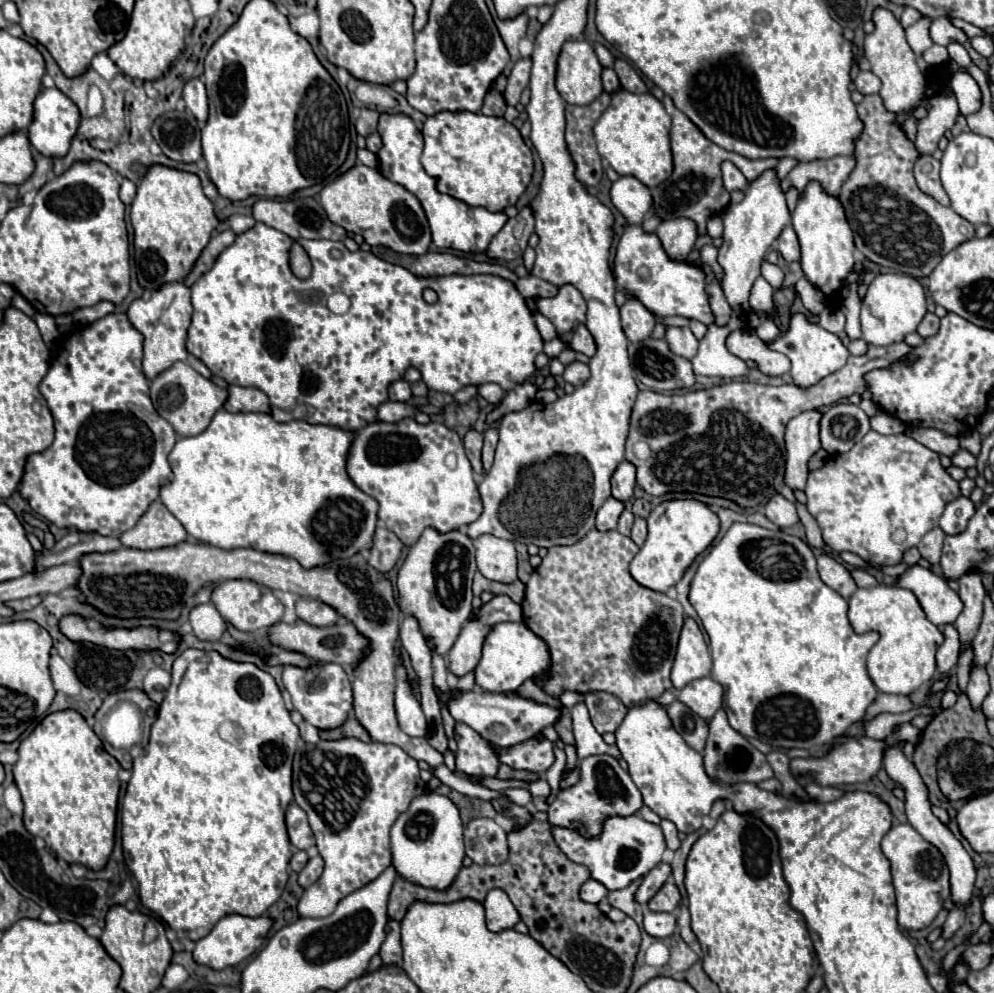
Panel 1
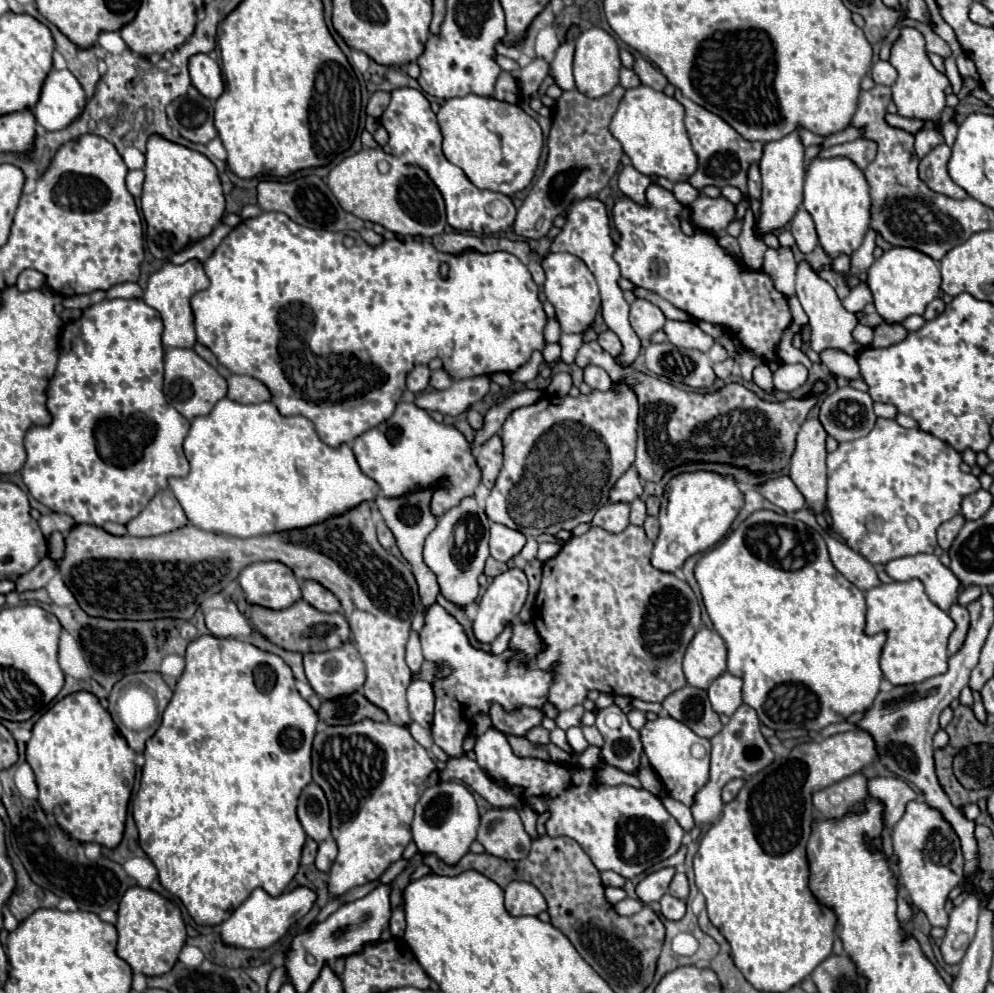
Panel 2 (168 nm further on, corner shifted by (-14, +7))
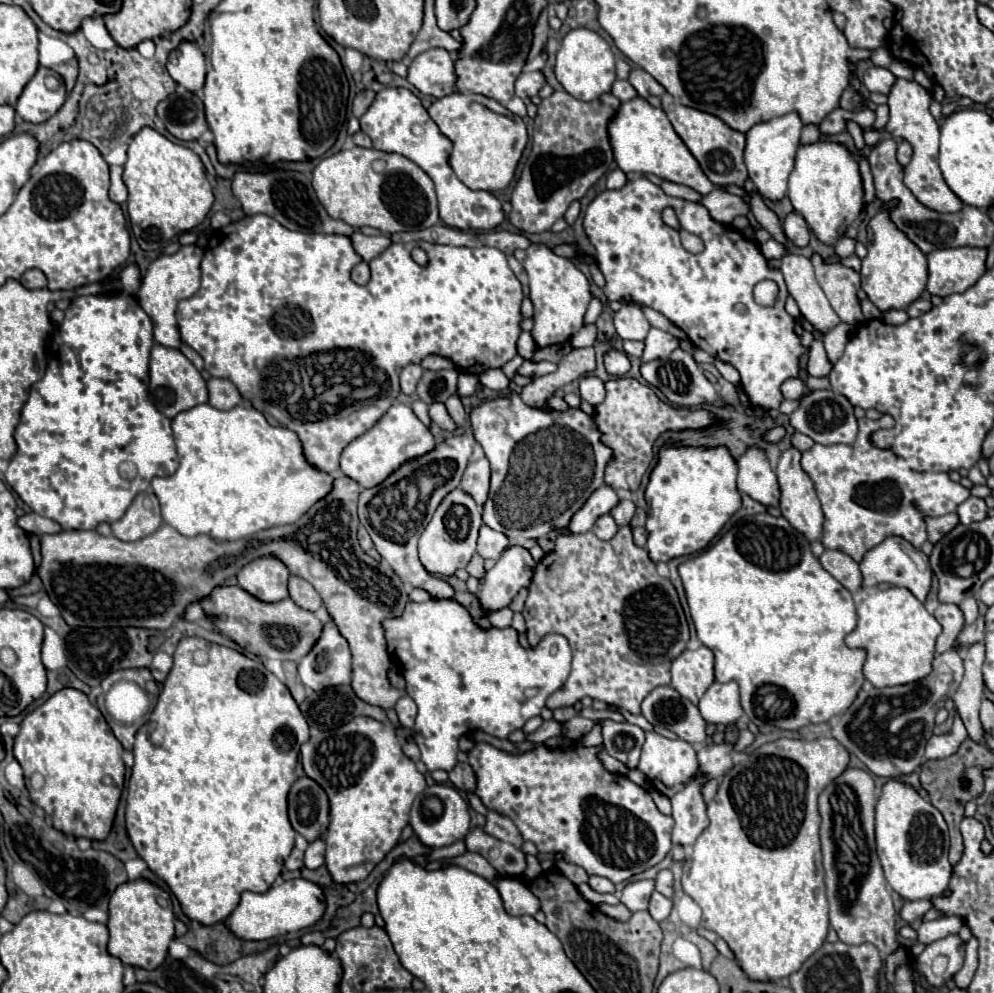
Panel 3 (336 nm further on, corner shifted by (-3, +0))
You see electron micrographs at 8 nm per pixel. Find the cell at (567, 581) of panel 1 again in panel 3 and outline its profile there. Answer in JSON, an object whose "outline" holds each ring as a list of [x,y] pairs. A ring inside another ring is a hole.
{"outline":[[[620,527],[610,541],[598,539],[592,531],[582,535],[560,535],[554,551],[544,555],[536,565],[528,589],[530,593],[522,615],[526,619],[530,647],[538,645],[544,635],[558,633],[568,639],[572,649],[570,677],[558,693],[554,691],[548,697],[546,707],[550,711],[572,707],[582,697],[592,697],[630,713],[640,713],[640,703],[646,695],[660,685],[668,685],[670,663],[688,643],[688,623],[674,585],[656,573],[656,565],[650,561],[648,551],[634,545],[630,527]]]}

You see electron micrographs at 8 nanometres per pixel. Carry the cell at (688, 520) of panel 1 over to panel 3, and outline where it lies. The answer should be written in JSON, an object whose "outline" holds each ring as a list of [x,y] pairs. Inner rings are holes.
{"outline":[[[666,445],[660,449],[660,461],[650,475],[646,499],[646,549],[654,563],[668,563],[674,557],[702,551],[720,533],[726,521],[740,509],[740,493],[736,489],[736,461],[730,457],[726,447],[692,449]]]}

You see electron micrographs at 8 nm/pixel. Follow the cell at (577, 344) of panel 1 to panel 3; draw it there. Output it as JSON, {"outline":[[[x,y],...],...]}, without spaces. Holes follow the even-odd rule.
{"outline":[[[610,349],[604,353],[604,365],[606,365],[606,371],[610,375],[626,375],[628,369],[630,369],[630,361],[624,353],[616,351],[616,349]]]}

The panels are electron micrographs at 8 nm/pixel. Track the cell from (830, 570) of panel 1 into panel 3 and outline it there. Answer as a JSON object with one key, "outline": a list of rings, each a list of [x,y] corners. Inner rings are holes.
{"outline":[[[826,549],[826,551],[820,555],[820,563],[822,563],[822,567],[824,567],[838,583],[842,583],[850,593],[862,591],[860,567],[858,567],[858,563],[856,563],[852,557],[848,557],[848,555],[842,553],[842,551]]]}

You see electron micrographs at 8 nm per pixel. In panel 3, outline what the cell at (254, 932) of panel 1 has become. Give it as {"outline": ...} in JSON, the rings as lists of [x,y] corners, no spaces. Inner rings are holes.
{"outline":[[[292,879],[292,881],[284,881],[280,887],[270,887],[266,893],[244,891],[238,907],[224,921],[224,925],[238,939],[264,941],[314,925],[322,917],[324,907],[326,907],[324,895],[318,885],[306,879]]]}

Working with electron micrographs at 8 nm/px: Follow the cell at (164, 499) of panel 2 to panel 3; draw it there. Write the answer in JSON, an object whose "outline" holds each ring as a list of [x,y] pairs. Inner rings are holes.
{"outline":[[[152,491],[140,493],[126,515],[112,523],[112,535],[120,541],[138,541],[152,535],[164,523],[160,503]]]}

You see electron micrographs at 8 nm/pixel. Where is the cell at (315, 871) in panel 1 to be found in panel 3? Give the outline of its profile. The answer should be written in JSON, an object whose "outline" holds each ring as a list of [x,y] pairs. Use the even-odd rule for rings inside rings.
{"outline":[[[316,839],[308,845],[308,849],[304,853],[304,867],[318,869],[322,865],[324,865],[324,841]]]}

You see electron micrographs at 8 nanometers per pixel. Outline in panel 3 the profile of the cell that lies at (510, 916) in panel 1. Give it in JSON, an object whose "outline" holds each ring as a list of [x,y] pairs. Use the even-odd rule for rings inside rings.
{"outline":[[[498,879],[496,889],[504,901],[508,915],[536,915],[536,911],[540,909],[540,901],[518,879]]]}

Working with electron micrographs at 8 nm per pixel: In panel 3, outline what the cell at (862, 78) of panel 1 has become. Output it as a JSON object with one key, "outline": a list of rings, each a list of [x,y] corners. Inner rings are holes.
{"outline":[[[870,67],[864,73],[864,79],[862,79],[862,83],[866,85],[868,91],[878,91],[878,93],[884,93],[884,95],[888,95],[894,81],[896,81],[896,77],[884,67]]]}

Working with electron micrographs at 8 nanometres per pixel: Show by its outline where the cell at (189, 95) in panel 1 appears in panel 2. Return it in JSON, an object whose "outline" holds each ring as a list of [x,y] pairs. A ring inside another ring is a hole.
{"outline":[[[193,54],[189,58],[189,74],[193,86],[207,98],[217,100],[223,94],[219,64],[209,54]]]}

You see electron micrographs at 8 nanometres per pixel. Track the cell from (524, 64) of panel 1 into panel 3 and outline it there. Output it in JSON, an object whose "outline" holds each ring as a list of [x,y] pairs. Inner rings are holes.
{"outline":[[[522,71],[518,75],[518,79],[516,79],[516,85],[514,85],[516,87],[516,95],[522,97],[522,99],[534,97],[544,83],[546,83],[546,79],[544,79],[544,75],[540,71],[534,71],[534,73]]]}

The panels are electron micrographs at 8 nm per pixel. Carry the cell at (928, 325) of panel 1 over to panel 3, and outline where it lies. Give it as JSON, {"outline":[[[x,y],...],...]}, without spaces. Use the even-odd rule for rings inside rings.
{"outline":[[[918,299],[918,301],[914,301],[914,303],[906,309],[906,313],[908,313],[908,317],[920,317],[922,313],[928,313],[930,309],[932,309],[930,301],[926,301],[926,299]]]}

